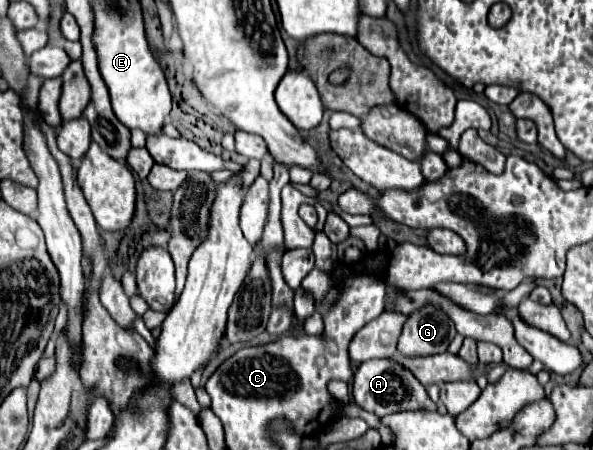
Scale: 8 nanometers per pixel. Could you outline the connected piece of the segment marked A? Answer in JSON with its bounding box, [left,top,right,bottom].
[351,359,437,417]

